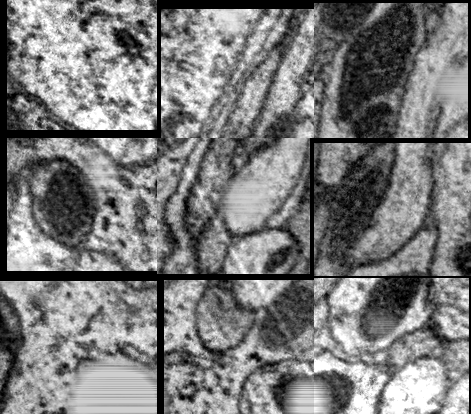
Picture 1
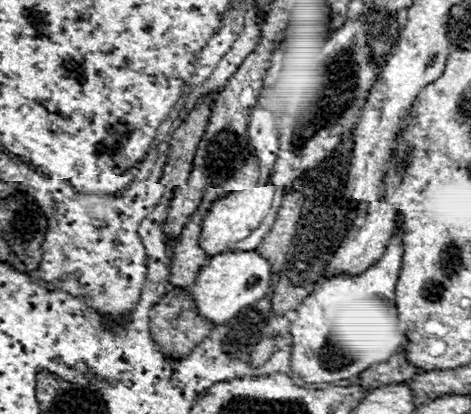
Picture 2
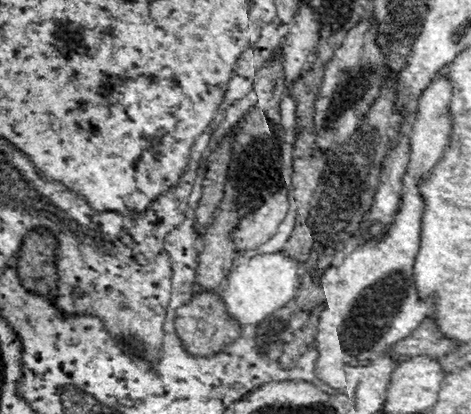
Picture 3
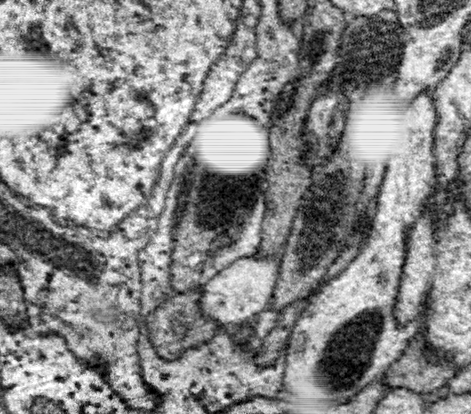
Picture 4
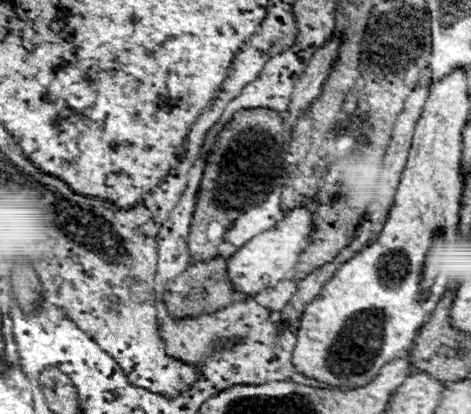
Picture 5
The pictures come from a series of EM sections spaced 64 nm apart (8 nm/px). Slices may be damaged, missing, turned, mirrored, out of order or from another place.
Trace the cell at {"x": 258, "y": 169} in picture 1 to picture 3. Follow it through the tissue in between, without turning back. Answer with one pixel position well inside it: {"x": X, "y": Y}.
{"x": 254, "y": 229}

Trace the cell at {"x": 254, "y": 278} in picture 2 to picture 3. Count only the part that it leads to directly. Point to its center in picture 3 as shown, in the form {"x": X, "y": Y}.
{"x": 253, "y": 290}

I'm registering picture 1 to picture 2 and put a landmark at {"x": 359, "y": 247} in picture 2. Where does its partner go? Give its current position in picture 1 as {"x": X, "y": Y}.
{"x": 395, "y": 220}

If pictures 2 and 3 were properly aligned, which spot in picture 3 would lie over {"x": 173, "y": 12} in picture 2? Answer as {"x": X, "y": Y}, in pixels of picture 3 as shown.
{"x": 203, "y": 25}

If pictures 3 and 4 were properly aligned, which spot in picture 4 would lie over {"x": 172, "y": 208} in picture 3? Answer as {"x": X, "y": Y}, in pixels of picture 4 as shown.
{"x": 142, "y": 221}

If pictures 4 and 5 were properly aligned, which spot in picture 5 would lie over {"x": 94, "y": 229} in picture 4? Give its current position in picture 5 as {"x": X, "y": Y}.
{"x": 112, "y": 199}

